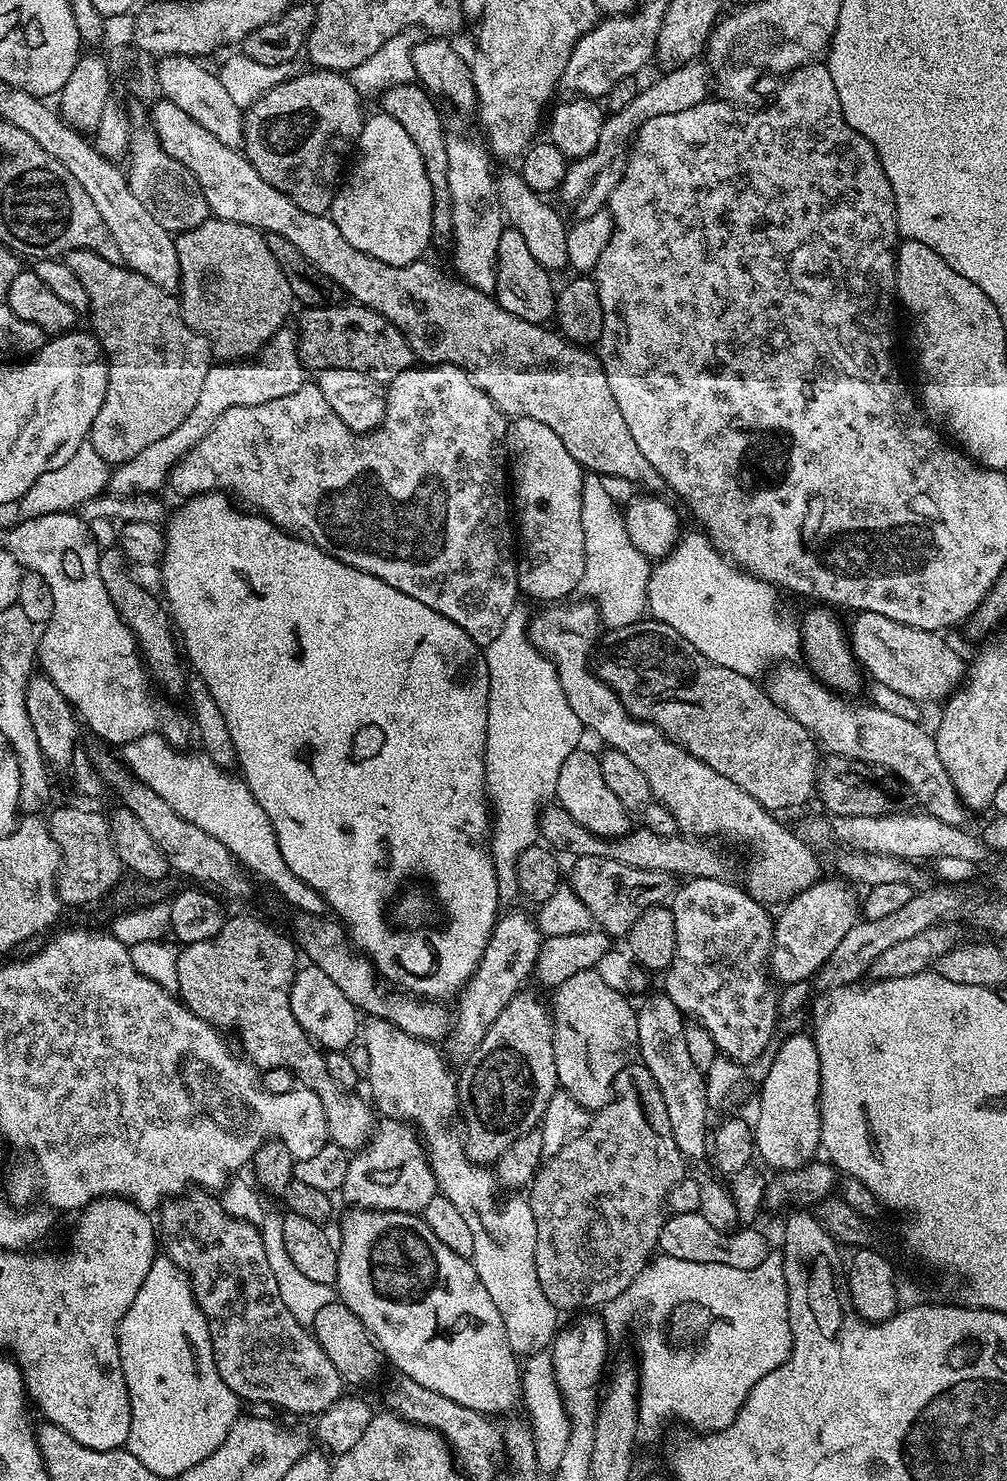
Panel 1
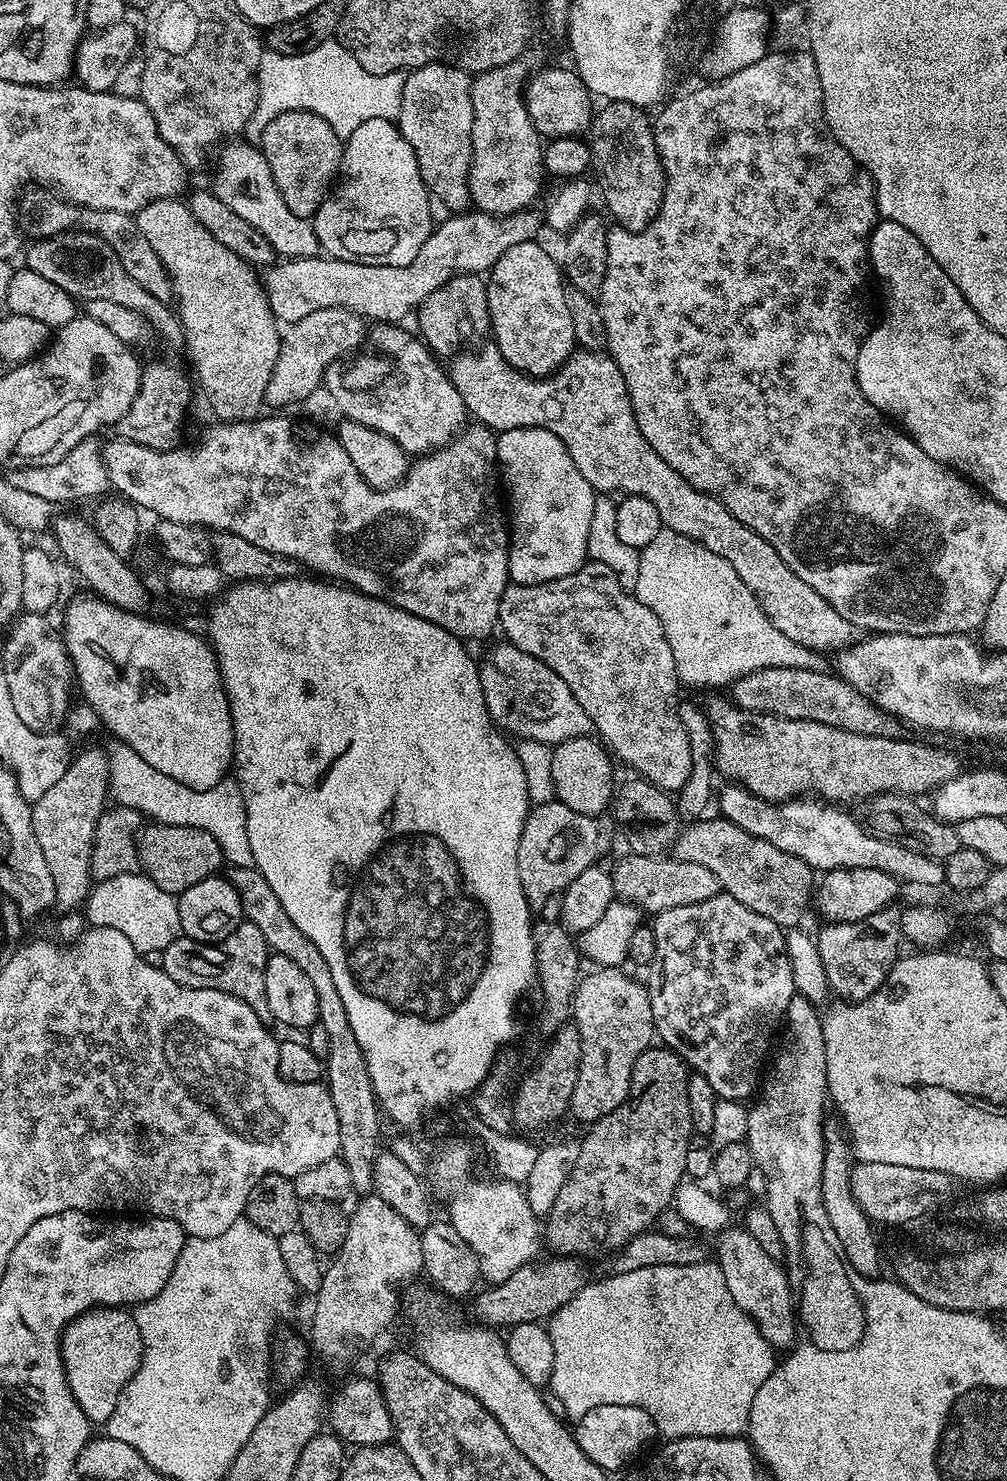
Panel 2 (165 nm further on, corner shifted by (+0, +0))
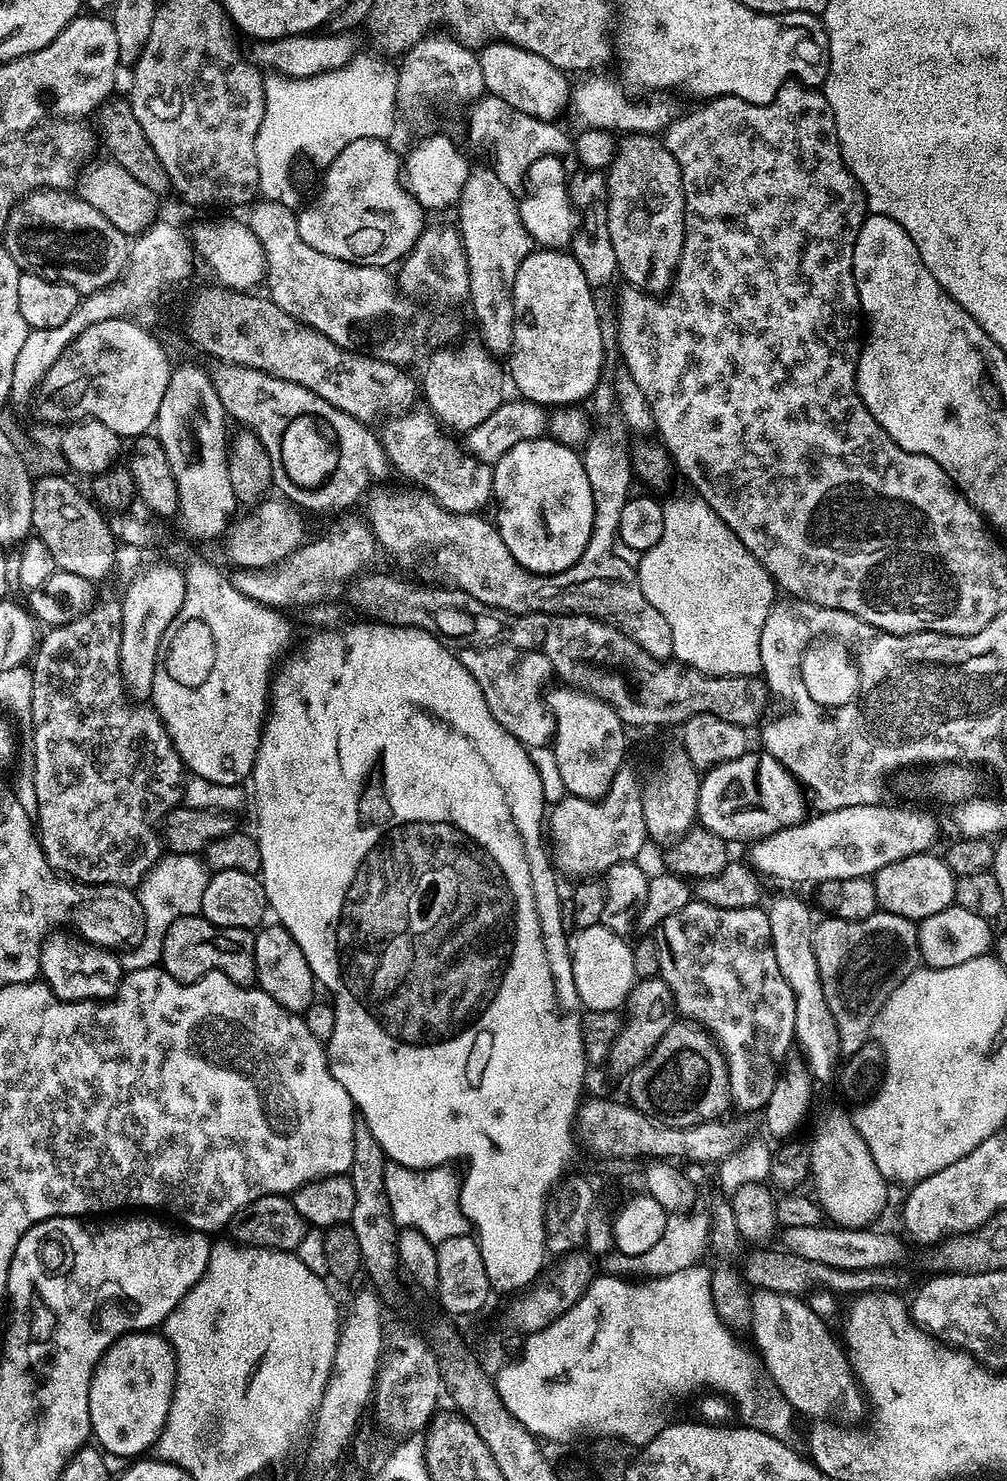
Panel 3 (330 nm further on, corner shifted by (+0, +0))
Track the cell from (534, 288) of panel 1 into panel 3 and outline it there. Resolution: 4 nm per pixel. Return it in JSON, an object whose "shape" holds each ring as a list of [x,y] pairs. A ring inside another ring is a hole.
{"shape":[[[534,250],[518,266],[518,278],[514,278],[514,342],[512,350],[506,357],[508,363],[507,371],[510,373],[510,380],[516,383],[516,388],[521,397],[543,406],[576,406],[587,401],[595,392],[598,385],[602,383],[600,371],[604,368],[604,332],[600,329],[602,313],[598,307],[597,297],[592,297],[593,285],[586,282],[586,274],[582,274],[582,266],[578,266],[576,259],[564,250]]]}

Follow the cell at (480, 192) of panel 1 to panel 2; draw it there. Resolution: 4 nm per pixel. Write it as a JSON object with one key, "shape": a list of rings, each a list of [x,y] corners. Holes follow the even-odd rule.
{"shape":[[[424,64],[404,77],[402,106],[398,127],[402,138],[410,142],[422,182],[437,201],[441,200],[455,214],[473,203],[468,175],[472,161],[473,77],[452,64]],[[437,196],[437,197],[436,197]]]}

